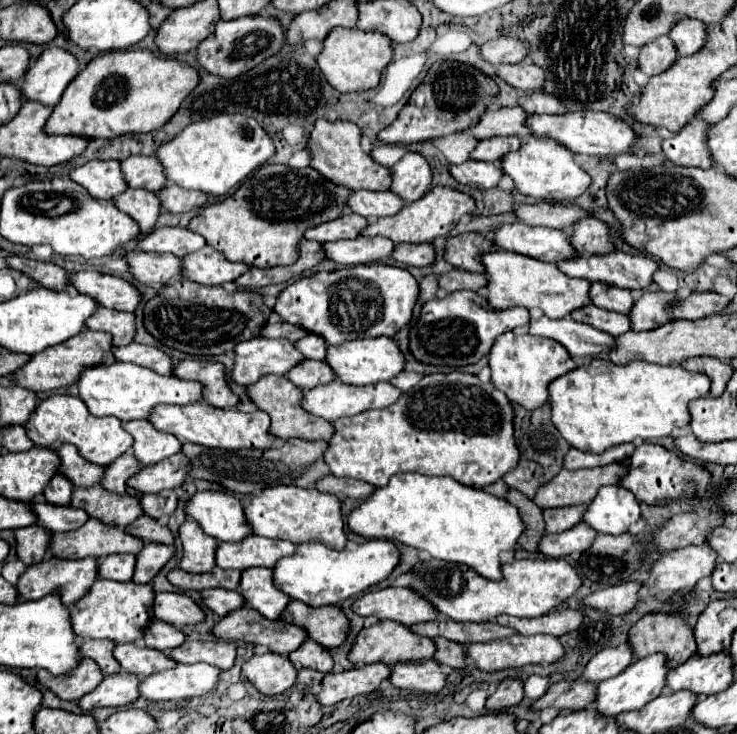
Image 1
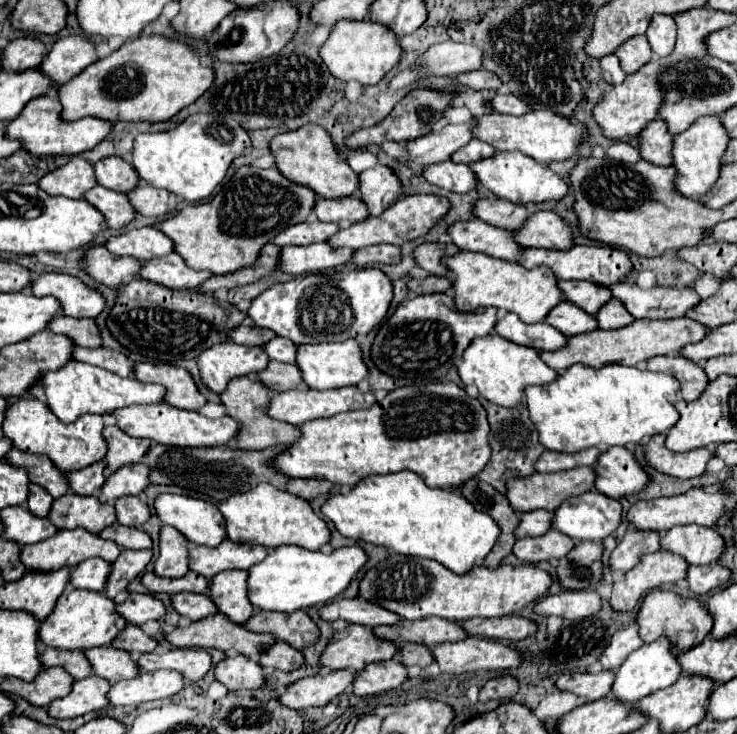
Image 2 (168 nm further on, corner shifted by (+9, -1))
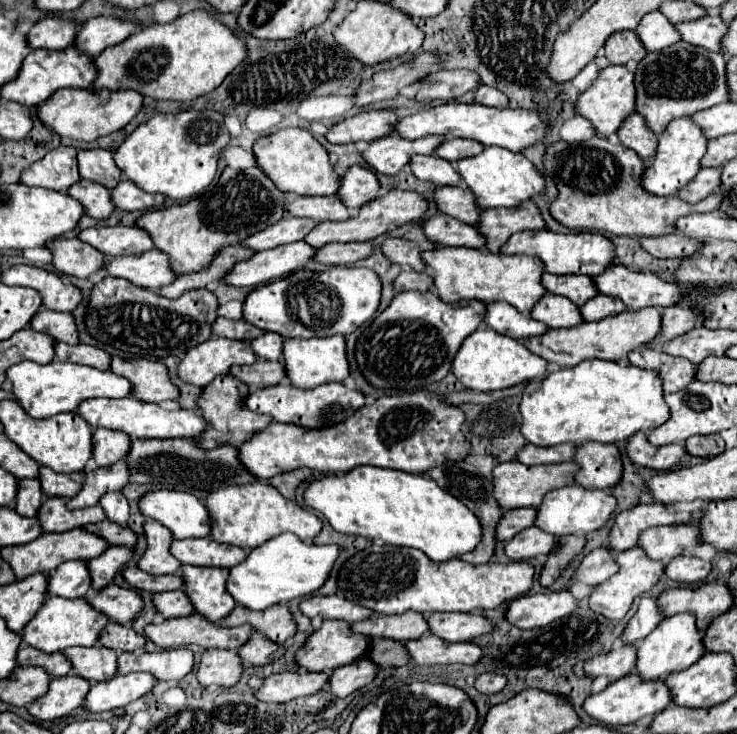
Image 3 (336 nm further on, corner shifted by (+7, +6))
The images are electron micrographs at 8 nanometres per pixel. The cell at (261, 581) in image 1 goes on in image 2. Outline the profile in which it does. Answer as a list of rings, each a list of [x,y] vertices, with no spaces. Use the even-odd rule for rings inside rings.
[[[220,572],[210,578],[210,600],[216,604],[218,612],[236,624],[244,624],[248,616],[252,616],[252,604],[248,604],[248,596],[244,596],[246,572]]]

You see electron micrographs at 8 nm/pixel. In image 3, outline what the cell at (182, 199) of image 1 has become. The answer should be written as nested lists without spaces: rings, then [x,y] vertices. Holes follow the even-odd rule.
[[[120,181],[112,191],[112,199],[114,205],[122,211],[148,211],[162,205],[154,193],[138,189],[138,185],[134,185],[132,181]]]

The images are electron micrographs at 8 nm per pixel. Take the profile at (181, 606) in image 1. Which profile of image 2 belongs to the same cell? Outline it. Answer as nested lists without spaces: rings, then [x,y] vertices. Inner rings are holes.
[[[130,594],[124,602],[116,604],[116,612],[134,626],[142,626],[146,620],[158,620],[164,614],[164,604],[150,594]]]

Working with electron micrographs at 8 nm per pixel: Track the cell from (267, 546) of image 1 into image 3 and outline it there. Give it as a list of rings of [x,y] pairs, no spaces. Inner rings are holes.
[[[212,537],[174,541],[170,551],[182,565],[196,567],[234,567],[248,555],[244,549],[234,549],[234,545],[218,545]]]

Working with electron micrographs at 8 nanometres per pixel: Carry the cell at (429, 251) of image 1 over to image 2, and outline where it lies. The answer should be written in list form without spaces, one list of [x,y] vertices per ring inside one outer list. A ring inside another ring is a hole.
[[[378,244],[378,246],[366,246],[354,250],[352,264],[360,268],[376,266],[376,264],[398,264],[400,262],[400,248],[394,244]]]

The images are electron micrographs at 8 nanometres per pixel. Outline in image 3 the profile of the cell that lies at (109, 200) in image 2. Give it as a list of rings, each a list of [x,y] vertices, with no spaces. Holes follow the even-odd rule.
[[[78,181],[76,185],[70,187],[68,195],[78,199],[84,205],[86,215],[94,219],[108,219],[114,211],[114,203],[110,197],[110,189],[94,183],[94,181]]]

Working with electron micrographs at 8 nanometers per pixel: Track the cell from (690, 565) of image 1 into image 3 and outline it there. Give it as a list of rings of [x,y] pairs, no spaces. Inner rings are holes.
[[[636,547],[634,549],[626,549],[622,553],[616,553],[616,561],[620,565],[620,571],[616,575],[612,575],[608,581],[600,583],[594,589],[594,593],[590,595],[590,607],[596,613],[600,613],[600,615],[604,615],[608,619],[622,619],[628,613],[634,597],[638,597],[644,591],[652,589],[660,581],[660,577],[664,575],[662,569],[666,569],[664,563],[650,561],[650,557],[646,557],[646,553],[642,553],[642,549],[636,549]]]

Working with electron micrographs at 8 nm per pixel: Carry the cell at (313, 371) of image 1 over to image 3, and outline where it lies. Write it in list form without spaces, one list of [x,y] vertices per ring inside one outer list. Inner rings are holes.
[[[258,359],[254,365],[246,367],[232,367],[230,373],[240,381],[244,381],[250,389],[278,385],[286,379],[286,369],[282,369],[282,361],[266,361],[266,359]]]

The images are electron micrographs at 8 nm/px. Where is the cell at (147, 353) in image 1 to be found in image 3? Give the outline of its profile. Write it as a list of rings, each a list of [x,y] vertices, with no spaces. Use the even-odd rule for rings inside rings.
[[[56,343],[54,351],[56,351],[56,359],[60,359],[60,361],[92,365],[92,367],[102,369],[102,371],[110,369],[110,355],[104,349],[98,349],[98,347],[92,347],[92,345]]]

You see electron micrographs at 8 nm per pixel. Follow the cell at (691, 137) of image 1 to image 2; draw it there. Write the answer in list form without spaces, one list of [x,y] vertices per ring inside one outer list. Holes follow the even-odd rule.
[[[652,120],[640,134],[638,134],[638,150],[640,156],[656,166],[670,166],[672,164],[672,134],[668,134],[664,120]]]

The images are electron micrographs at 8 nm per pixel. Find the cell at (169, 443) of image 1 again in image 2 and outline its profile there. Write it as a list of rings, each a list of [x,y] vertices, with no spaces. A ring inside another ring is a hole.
[[[106,426],[102,430],[102,436],[108,444],[104,464],[110,472],[120,468],[120,464],[132,464],[132,460],[142,460],[144,452],[152,446],[150,440],[132,438],[126,432],[120,432],[116,426]]]

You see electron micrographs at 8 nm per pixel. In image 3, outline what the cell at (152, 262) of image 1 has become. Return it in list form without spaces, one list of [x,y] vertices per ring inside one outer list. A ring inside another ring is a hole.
[[[56,239],[48,247],[54,255],[54,267],[80,279],[88,279],[96,271],[102,271],[102,265],[106,265],[104,253],[98,253],[98,249],[84,245],[84,241],[78,239]]]

